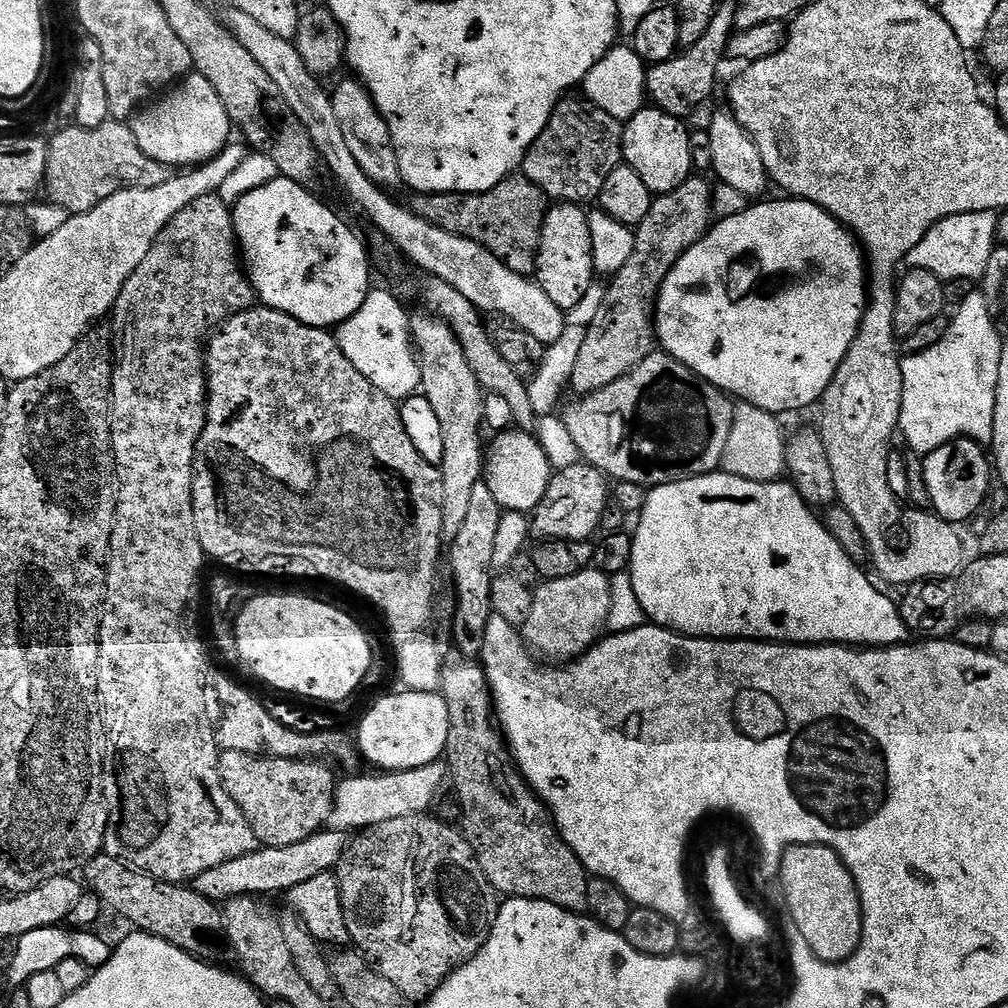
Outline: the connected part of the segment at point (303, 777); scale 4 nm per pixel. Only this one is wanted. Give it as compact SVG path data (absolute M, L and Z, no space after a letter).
M248 752L220 753L220 777L226 794L234 798L246 822L250 822L257 841L265 848L294 846L294 842L310 838L331 821L338 776L335 776L327 766L329 767L327 763L316 758L287 760L277 756L251 756Z

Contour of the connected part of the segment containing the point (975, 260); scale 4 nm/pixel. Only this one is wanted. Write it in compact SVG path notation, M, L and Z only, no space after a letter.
M970 211L950 215L939 220L914 246L907 263L912 268L930 270L938 277L945 277L946 268L976 268L983 270L990 260L998 238L998 218L990 211Z

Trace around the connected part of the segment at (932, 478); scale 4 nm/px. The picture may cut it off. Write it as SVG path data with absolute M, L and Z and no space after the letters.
M967 438L943 444L924 460L925 489L929 492L930 504L935 515L953 526L963 525L985 507L988 483L994 480L994 468L990 456L979 443Z

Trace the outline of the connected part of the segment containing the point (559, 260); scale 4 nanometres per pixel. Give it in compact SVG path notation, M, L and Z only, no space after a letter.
M563 202L553 203L544 213L534 279L542 286L542 290L546 290L546 295L552 299L554 306L566 314L572 314L587 298L588 291L592 288L592 276L596 272L587 218L588 212L581 205Z

